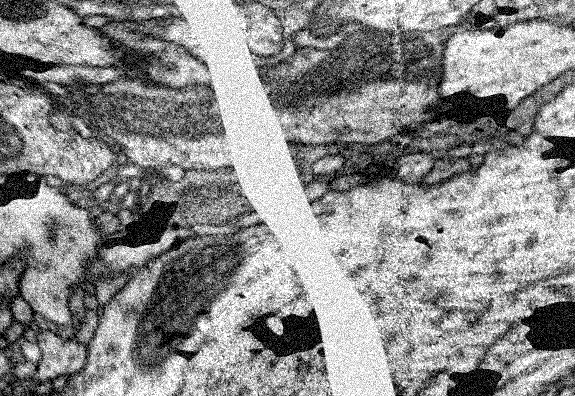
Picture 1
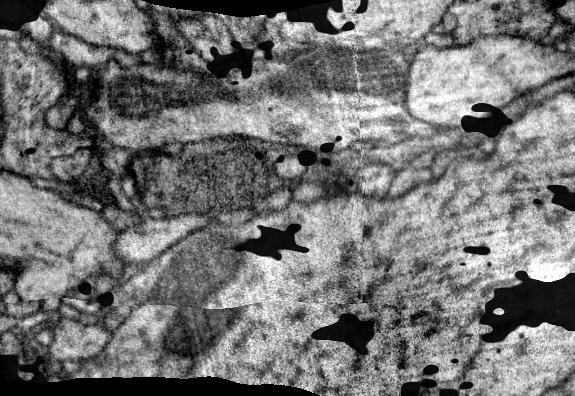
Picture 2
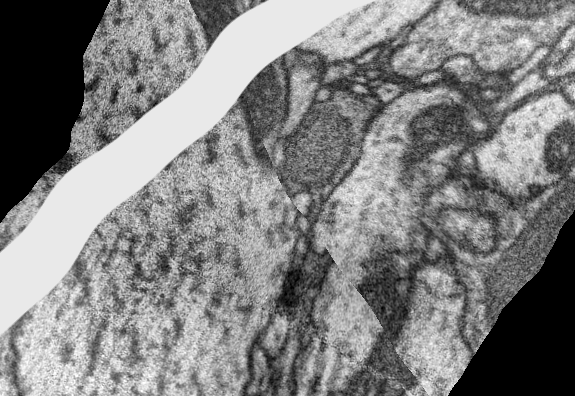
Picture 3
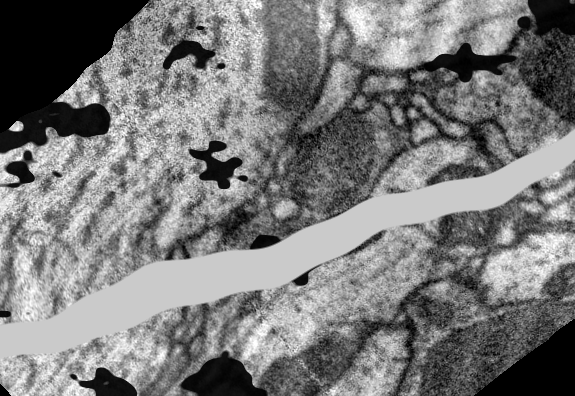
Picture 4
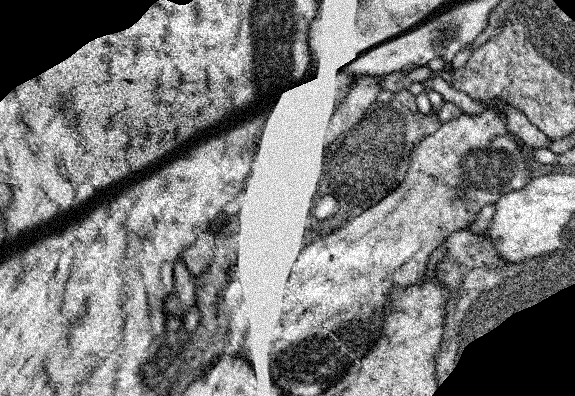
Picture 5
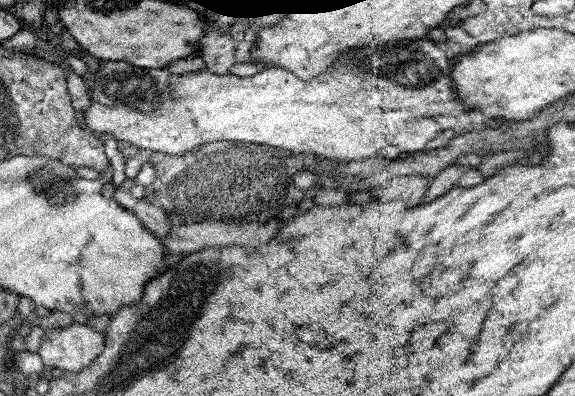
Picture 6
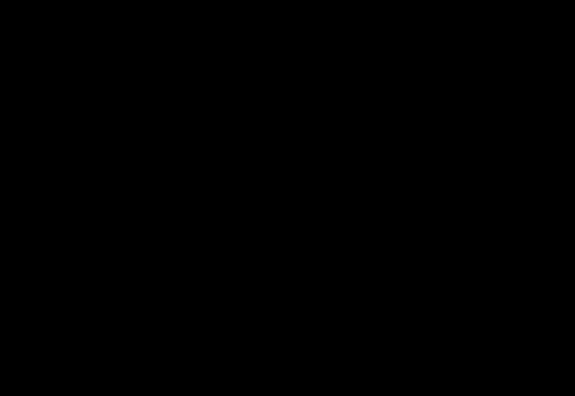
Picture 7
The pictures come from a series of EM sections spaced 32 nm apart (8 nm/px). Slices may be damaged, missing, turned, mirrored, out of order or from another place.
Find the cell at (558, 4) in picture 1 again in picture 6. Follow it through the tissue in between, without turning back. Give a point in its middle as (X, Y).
(509, 6)

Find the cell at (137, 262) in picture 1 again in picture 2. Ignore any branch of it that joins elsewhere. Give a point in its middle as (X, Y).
(136, 246)

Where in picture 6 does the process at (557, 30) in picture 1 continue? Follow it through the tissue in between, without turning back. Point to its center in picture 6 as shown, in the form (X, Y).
(512, 80)

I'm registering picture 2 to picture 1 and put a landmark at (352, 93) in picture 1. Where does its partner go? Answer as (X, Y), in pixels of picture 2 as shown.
(310, 100)

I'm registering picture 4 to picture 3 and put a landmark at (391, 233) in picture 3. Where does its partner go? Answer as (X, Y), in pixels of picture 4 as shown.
(369, 309)

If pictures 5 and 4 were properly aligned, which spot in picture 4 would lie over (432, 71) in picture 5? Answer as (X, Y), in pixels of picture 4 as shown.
(413, 85)

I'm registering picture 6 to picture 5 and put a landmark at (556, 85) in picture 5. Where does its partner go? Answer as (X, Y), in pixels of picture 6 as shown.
(27, 98)

